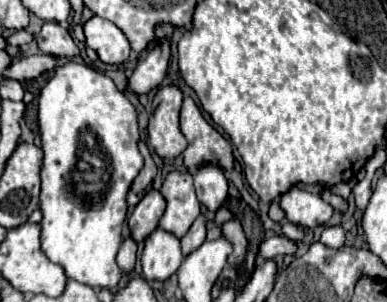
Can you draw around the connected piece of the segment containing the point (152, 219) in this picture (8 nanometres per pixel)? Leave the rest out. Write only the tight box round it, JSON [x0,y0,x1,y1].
[128,190,166,242]

